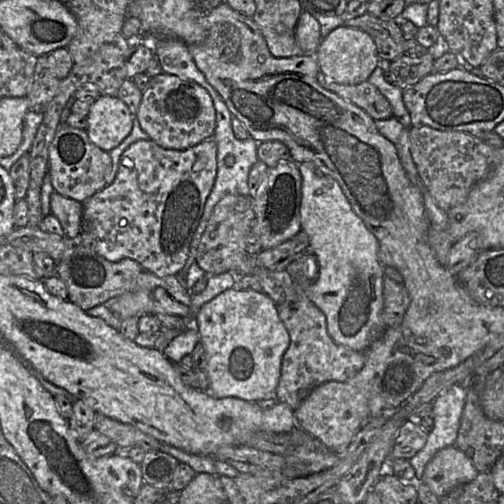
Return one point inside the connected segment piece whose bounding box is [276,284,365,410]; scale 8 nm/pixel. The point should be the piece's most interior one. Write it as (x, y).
(313, 357)

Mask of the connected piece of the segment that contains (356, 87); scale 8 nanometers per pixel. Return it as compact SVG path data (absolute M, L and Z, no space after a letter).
M319 71L319 81L323 87L363 109L374 120L393 116L392 107L384 95L369 81L345 85L326 80Z

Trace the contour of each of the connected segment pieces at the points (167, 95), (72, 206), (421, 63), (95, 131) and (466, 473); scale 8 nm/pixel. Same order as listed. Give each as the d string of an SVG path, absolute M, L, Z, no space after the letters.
M164 72L151 77L135 117L149 138L165 149L193 147L213 138L216 127L216 111L207 90L194 81Z
M54 191L50 197L50 209L59 220L64 235L69 239L78 240L81 233L83 203Z
M441 38L419 57L404 53L391 61L387 80L404 90L431 73L435 60L446 52L448 52L447 47Z
M100 95L92 104L87 120L90 140L109 152L130 134L134 115L118 96Z
M455 445L439 450L425 466L422 481L439 498L474 480L479 471Z

